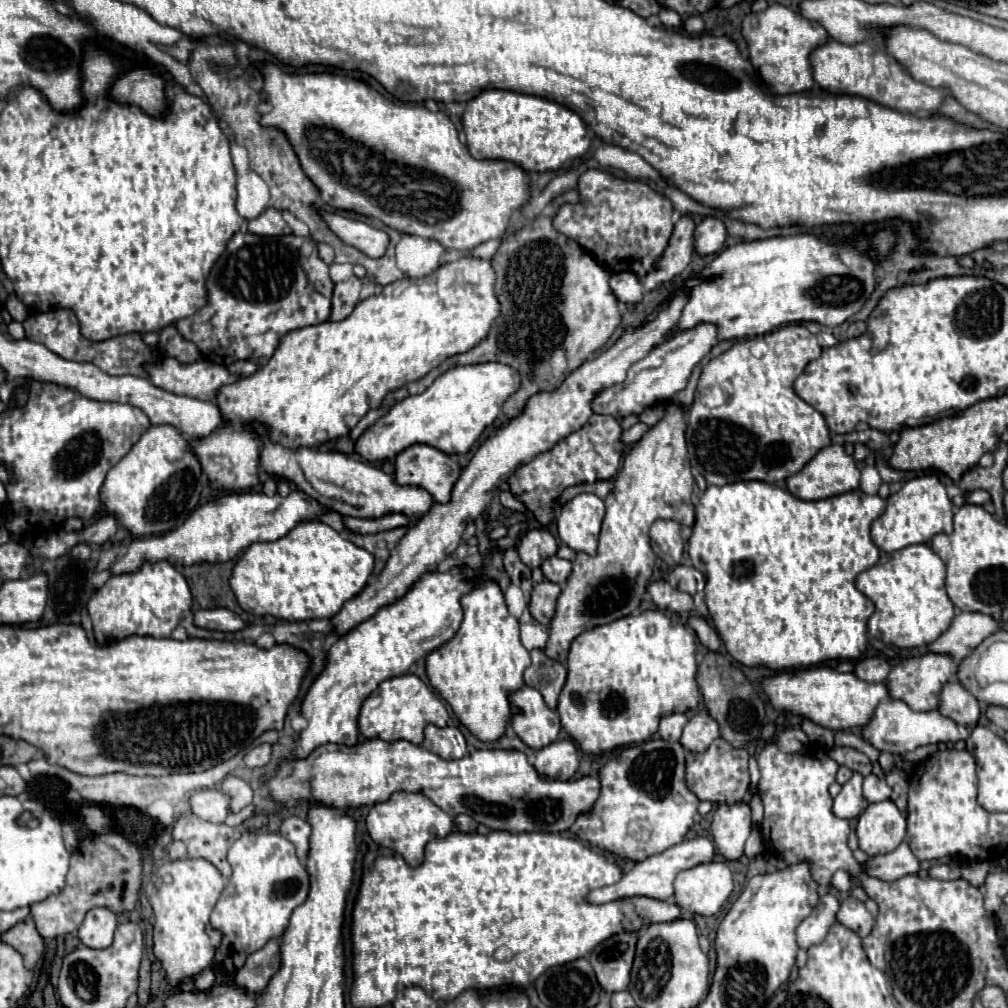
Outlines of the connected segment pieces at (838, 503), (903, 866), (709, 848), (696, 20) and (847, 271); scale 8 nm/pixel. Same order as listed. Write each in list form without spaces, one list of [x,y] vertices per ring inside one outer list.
[[[760,480],[732,482],[732,484],[724,484],[724,486],[708,486],[694,506],[696,520],[692,526],[692,536],[688,540],[688,554],[690,554],[694,568],[700,568],[702,574],[706,576],[706,588],[704,588],[706,606],[710,610],[712,624],[718,630],[728,654],[734,660],[742,662],[744,666],[764,664],[776,672],[780,672],[784,668],[814,666],[814,664],[826,662],[830,658],[858,658],[866,648],[866,622],[874,612],[874,604],[868,602],[868,598],[860,590],[856,590],[854,578],[860,572],[872,568],[880,558],[880,550],[874,546],[874,542],[870,538],[870,524],[884,512],[884,506],[886,506],[886,502],[880,496],[870,496],[870,494],[864,494],[862,490],[852,490],[852,492],[832,496],[832,498],[806,502],[806,500],[792,496],[782,486],[760,482]]]
[[[902,842],[894,852],[874,856],[866,864],[866,872],[880,880],[898,880],[908,874],[916,874],[920,870],[920,860],[912,854],[908,842]]]
[[[698,836],[698,838],[692,838],[692,840],[684,840],[676,846],[666,848],[664,852],[652,854],[646,860],[636,862],[634,868],[628,870],[616,884],[604,886],[604,888],[598,888],[598,890],[590,890],[586,894],[586,902],[588,904],[606,904],[606,902],[612,902],[612,900],[624,900],[624,898],[634,898],[634,896],[646,896],[646,898],[654,898],[654,900],[668,900],[672,896],[672,882],[674,882],[676,874],[680,870],[688,870],[696,864],[710,862],[712,856],[714,856],[714,844],[708,838]]]
[[[690,16],[685,20],[683,28],[690,35],[700,35],[705,26],[700,16]]]
[[[810,234],[806,236],[776,236],[766,240],[740,242],[736,246],[720,252],[712,262],[694,272],[692,276],[700,278],[702,284],[688,288],[688,302],[682,310],[678,324],[666,334],[674,336],[684,330],[692,330],[702,322],[714,324],[718,328],[720,340],[736,340],[760,336],[786,326],[792,322],[818,322],[824,326],[840,326],[852,314],[856,314],[866,298],[874,292],[874,262],[864,256],[868,250],[868,240],[856,236],[856,246],[846,244],[842,248],[826,244]]]

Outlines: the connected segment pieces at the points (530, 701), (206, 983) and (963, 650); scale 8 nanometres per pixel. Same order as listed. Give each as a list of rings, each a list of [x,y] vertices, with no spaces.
[[[524,686],[510,696],[510,702],[514,706],[512,728],[526,746],[540,750],[558,738],[560,720],[554,710],[544,706],[538,690]]]
[[[204,970],[198,976],[194,976],[194,986],[198,990],[210,990],[214,984],[214,972],[212,970]]]
[[[958,612],[950,628],[932,644],[928,644],[928,652],[948,654],[954,658],[954,662],[960,662],[970,656],[986,636],[994,634],[1000,628],[1006,628],[1004,622],[994,620],[992,616],[980,612]]]

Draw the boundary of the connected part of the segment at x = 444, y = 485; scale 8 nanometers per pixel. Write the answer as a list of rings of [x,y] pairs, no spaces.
[[[414,444],[396,456],[396,480],[400,484],[424,486],[436,502],[448,502],[460,466],[448,454],[428,446]]]

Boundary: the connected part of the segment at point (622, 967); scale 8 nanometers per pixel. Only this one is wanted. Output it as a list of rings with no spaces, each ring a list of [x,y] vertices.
[[[620,932],[606,938],[590,952],[588,960],[596,972],[600,986],[606,992],[620,992],[630,984],[636,942],[638,932]]]

